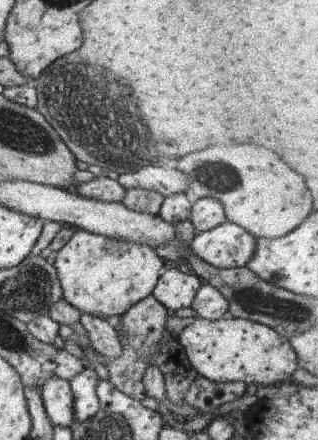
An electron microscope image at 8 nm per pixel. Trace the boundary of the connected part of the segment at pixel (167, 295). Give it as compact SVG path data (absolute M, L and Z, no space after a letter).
M171 268L159 277L152 294L172 314L192 306L193 299L203 281L197 275L184 274Z

